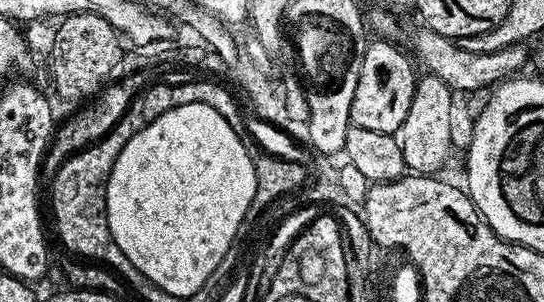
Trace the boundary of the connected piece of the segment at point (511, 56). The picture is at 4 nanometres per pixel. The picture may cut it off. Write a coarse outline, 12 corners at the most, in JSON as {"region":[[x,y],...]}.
{"region":[[429,30],[414,48],[455,93],[478,92],[528,64],[526,44],[472,54]]}

